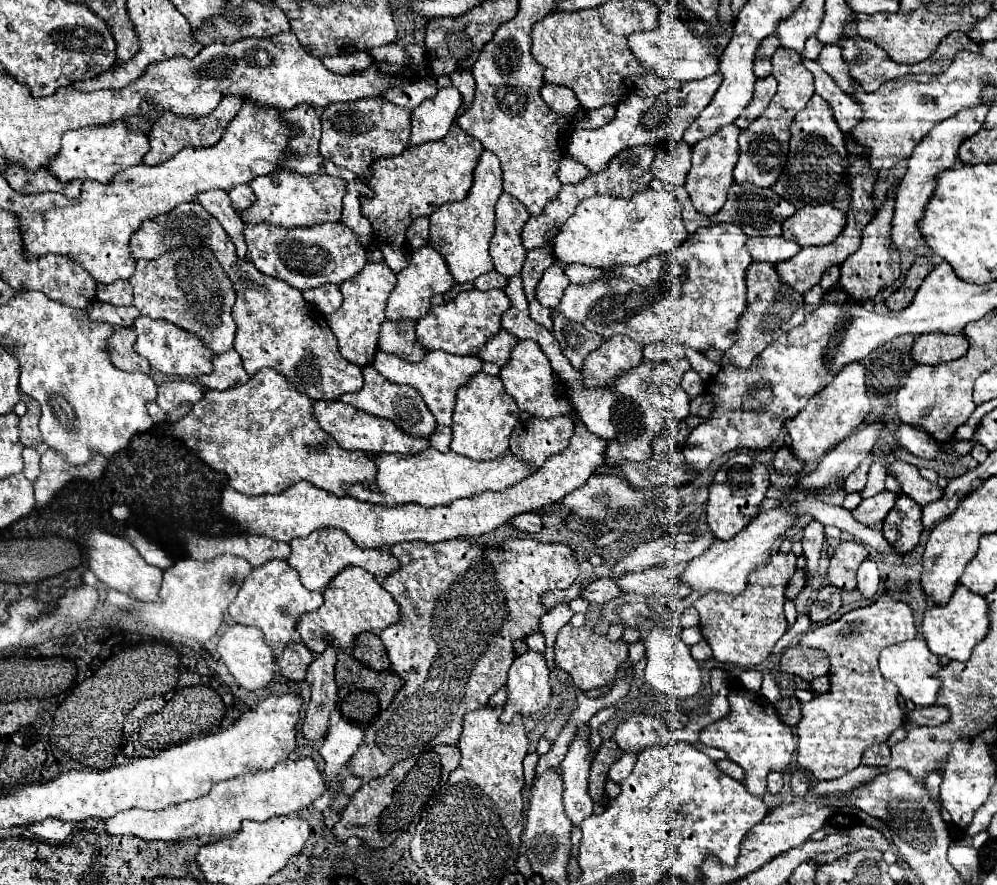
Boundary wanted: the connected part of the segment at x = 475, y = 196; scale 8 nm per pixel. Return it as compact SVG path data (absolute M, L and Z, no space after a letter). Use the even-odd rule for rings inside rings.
M482 151L478 165L474 169L474 183L466 199L460 203L446 203L430 215L430 243L436 251L442 253L448 271L456 283L474 281L478 275L484 275L494 269L494 263L488 253L488 243L494 233L494 205L502 193L502 169L500 161L492 151Z

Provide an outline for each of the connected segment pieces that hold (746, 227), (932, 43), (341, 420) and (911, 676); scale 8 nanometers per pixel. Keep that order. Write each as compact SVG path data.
M734 183L728 191L728 199L726 205L720 209L720 213L712 215L712 217L704 217L702 213L696 213L696 209L692 209L692 203L686 201L684 203L684 223L688 233L694 233L698 227L708 227L708 225L716 225L722 221L730 221L740 225L740 229L748 235L748 237L760 237L760 235L780 235L782 233L782 221L788 219L790 215L794 215L796 207L788 201L784 201L780 195L772 193L772 189L762 189L756 187L752 183Z
M918 9L916 13L910 15L900 15L900 13L874 13L862 14L858 17L858 35L876 43L880 49L883 49L890 55L892 61L900 63L900 65L914 65L920 63L924 59L928 59L938 43L942 41L942 37L946 37L954 31L961 31L968 35L977 18L971 15L960 13L950 13L948 15L936 15L936 13L928 13L926 9Z
M314 401L314 415L318 425L342 447L348 451L364 451L364 453L418 453L430 447L428 439L416 439L402 433L390 419L382 419L376 415L368 415L360 409L344 405L342 401Z
M912 639L902 645L890 645L880 653L880 673L886 681L892 681L904 699L910 699L918 707L930 707L936 703L936 693L940 689L940 679L936 673L940 671L940 661L930 649L926 641Z

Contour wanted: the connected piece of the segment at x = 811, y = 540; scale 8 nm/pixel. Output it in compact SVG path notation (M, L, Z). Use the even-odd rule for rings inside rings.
M810 521L804 527L804 539L802 539L804 557L808 561L806 581L816 575L816 567L818 567L818 559L820 559L820 551L822 551L822 541L824 541L824 525L820 521Z

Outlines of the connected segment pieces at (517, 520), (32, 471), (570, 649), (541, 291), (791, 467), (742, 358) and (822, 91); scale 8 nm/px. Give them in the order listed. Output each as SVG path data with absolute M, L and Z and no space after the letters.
M522 513L522 515L516 515L508 521L508 525L516 527L518 531L524 531L524 533L538 533L542 529L542 519L538 513Z
M26 447L22 457L24 457L24 477L34 481L38 477L38 471L40 471L40 453L32 447Z
M562 627L556 639L556 665L564 671L570 673L572 681L576 687L580 687L582 691L590 691L596 687L606 685L608 681L614 679L616 669L620 667L620 663L624 663L628 659L628 645L620 639L616 643L610 643L606 637L594 633L590 627L580 627L580 629L572 629L572 627Z
M556 261L544 271L542 281L536 289L536 299L544 305L554 309L560 303L560 297L564 295L564 289L570 285L568 277L564 277L564 263Z
M780 447L776 451L776 457L774 457L774 469L778 473L784 473L784 475L796 475L800 473L804 467L804 461L800 461L796 455L792 455L792 449L790 447Z
M754 261L746 269L746 309L738 319L738 325L732 333L734 345L726 353L718 353L718 349L706 349L704 357L720 363L720 365L736 365L736 367L748 367L752 365L754 357L760 355L780 333L786 333L788 329L794 329L796 325L804 323L804 301L802 295L794 291L794 295L786 295L786 291L780 291L784 285L780 283L778 273L774 271L774 265Z
M802 58L803 65L814 75L814 85L816 85L816 93L822 95L832 111L834 111L834 119L838 121L838 127L848 133L862 117L860 107L832 81L832 77L818 65L818 61Z

